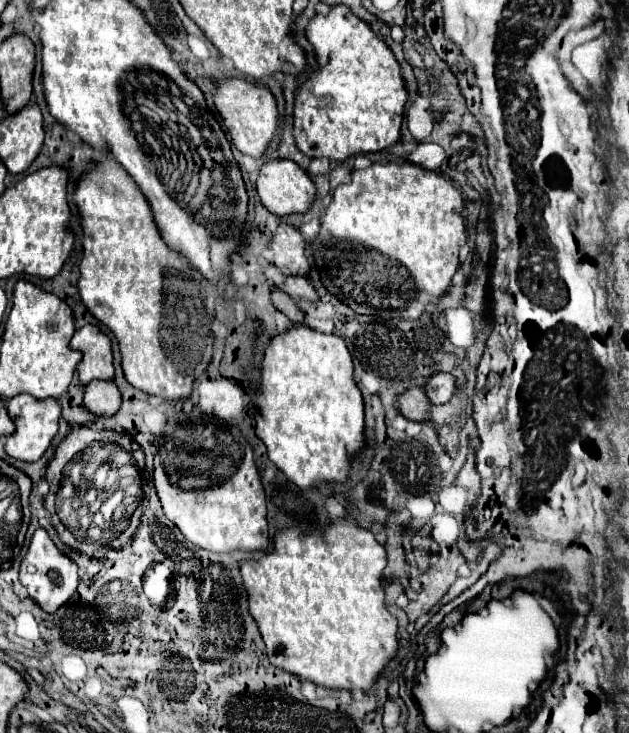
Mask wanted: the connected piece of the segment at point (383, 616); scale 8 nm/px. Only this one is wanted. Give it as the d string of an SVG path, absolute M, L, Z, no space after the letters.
M344 517L342 521L330 521L328 527L322 531L322 535L318 537L316 533L302 533L296 527L290 529L280 529L274 535L274 551L270 555L264 555L260 559L244 559L240 561L240 575L248 593L248 611L252 613L254 621L258 623L260 635L266 643L266 655L270 659L272 665L318 685L326 685L326 687L342 687L342 689L370 689L374 685L374 681L378 679L378 675L382 673L382 669L388 665L388 661L394 657L394 653L398 651L398 639L396 639L396 629L398 623L396 619L388 613L386 605L384 605L384 589L382 589L382 569L386 567L386 551L384 547L374 539L374 535L368 529L362 529L354 523L348 523L348 519Z

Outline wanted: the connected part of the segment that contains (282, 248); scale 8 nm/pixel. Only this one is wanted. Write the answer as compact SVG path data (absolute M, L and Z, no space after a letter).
M280 223L270 235L270 251L272 263L286 275L302 275L306 277L310 271L310 263L304 257L304 239L298 229L292 225Z

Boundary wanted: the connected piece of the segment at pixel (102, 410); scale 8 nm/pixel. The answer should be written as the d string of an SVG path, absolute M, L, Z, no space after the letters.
M90 381L84 387L84 407L98 417L112 417L122 405L122 395L114 381Z

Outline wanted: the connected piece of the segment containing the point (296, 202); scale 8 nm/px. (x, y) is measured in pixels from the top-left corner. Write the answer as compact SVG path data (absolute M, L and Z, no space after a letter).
M268 161L256 179L260 203L274 215L304 213L312 207L316 187L308 173L294 161Z

